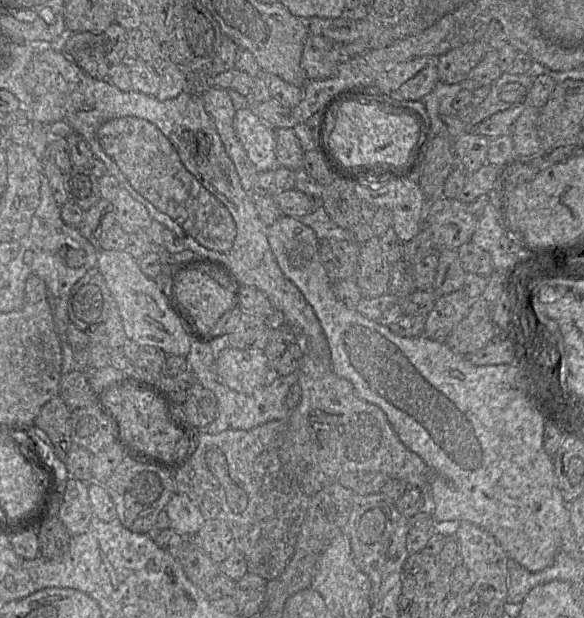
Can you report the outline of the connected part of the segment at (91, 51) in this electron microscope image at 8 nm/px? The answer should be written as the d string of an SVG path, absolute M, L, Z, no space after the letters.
M68 33L62 39L62 52L89 76L108 80L110 64L105 55L102 34Z

